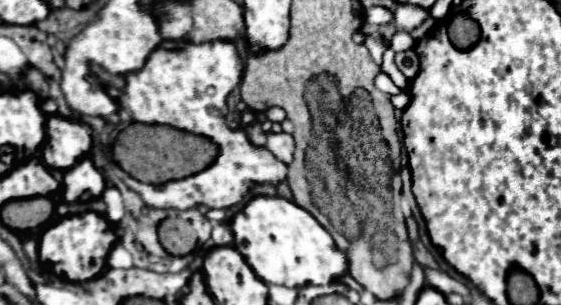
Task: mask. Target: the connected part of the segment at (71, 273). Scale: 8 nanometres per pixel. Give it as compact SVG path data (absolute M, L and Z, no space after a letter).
M89 211L73 217L65 217L57 225L43 231L39 241L39 261L49 265L57 277L67 281L89 281L103 271L103 263L117 241L117 235L105 217Z

